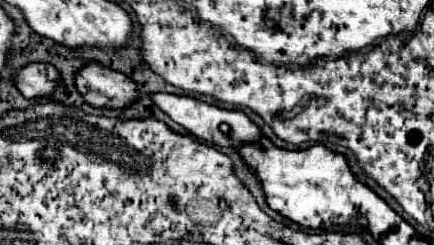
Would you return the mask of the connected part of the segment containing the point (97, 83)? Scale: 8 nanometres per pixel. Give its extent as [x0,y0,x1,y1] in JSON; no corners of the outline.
[76,63,138,109]

